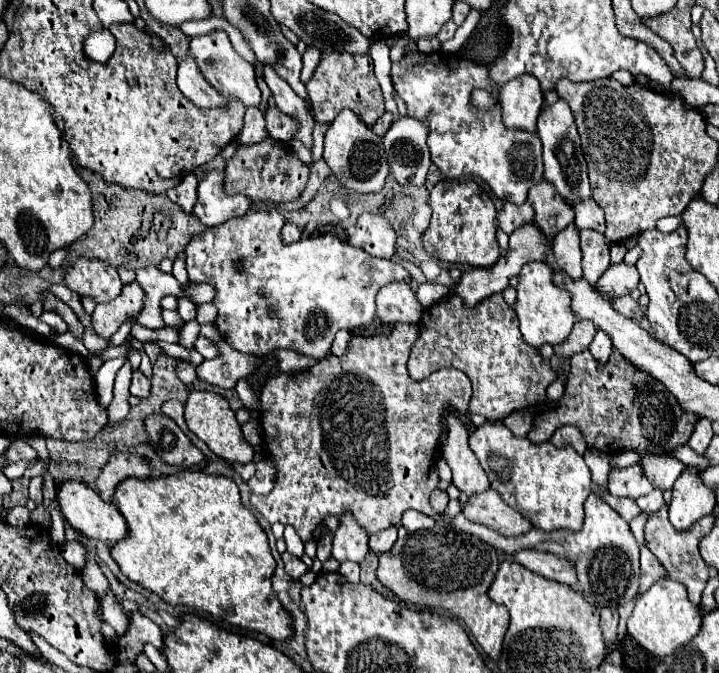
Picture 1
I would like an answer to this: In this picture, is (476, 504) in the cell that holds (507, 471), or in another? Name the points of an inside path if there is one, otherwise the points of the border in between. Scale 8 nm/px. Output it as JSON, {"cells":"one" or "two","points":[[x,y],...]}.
{"cells":"two","points":[[490,488],[493,488],[509,507],[518,511],[527,521],[530,521],[532,528]]}

